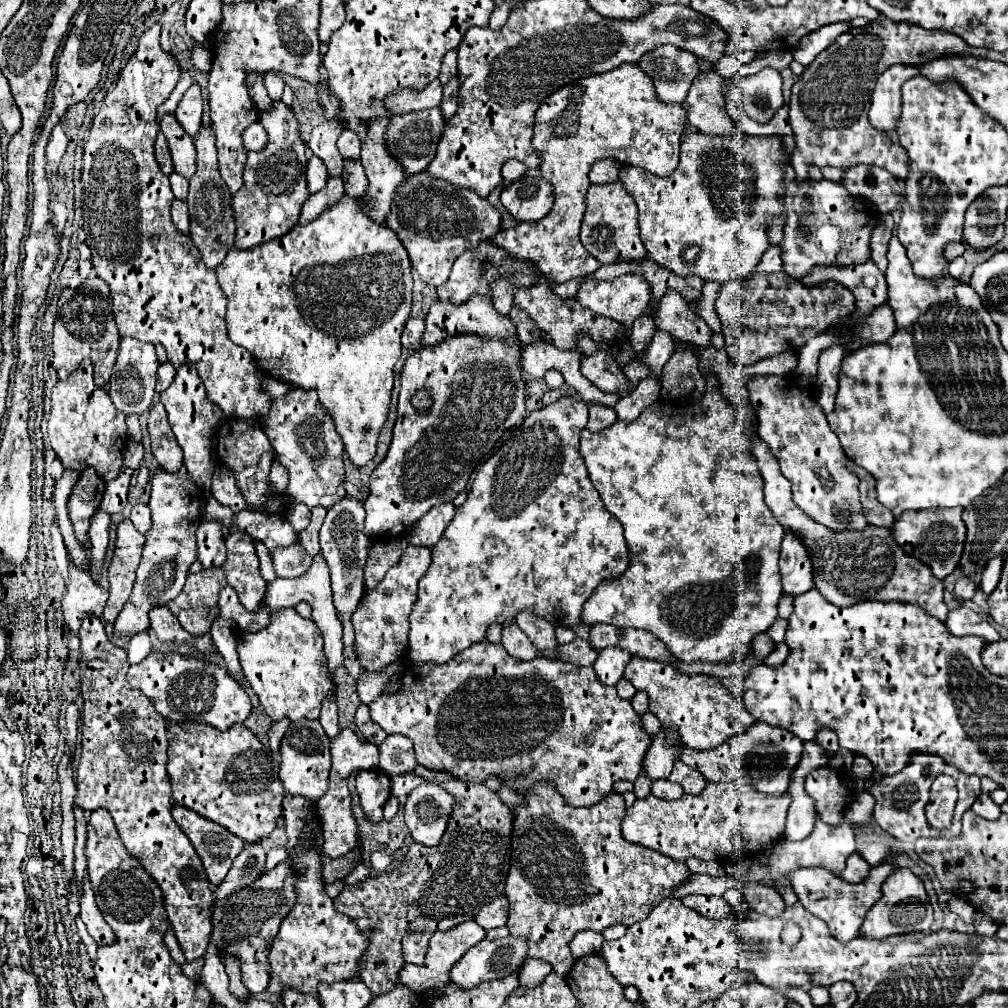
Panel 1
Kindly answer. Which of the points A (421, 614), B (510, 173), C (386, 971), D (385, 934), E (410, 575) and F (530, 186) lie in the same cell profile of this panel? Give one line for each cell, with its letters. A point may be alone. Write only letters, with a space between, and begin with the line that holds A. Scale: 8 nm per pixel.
A
B
C D
E
F

